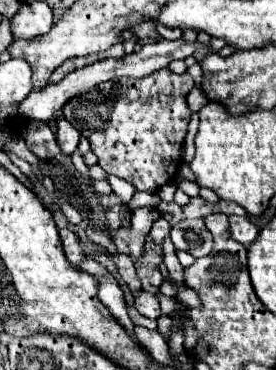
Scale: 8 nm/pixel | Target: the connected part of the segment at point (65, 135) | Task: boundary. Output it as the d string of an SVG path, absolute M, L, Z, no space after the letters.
M60 117L58 119L58 129L56 129L56 141L60 145L60 149L66 153L66 155L72 155L78 147L78 141L80 141L80 133L64 119Z

